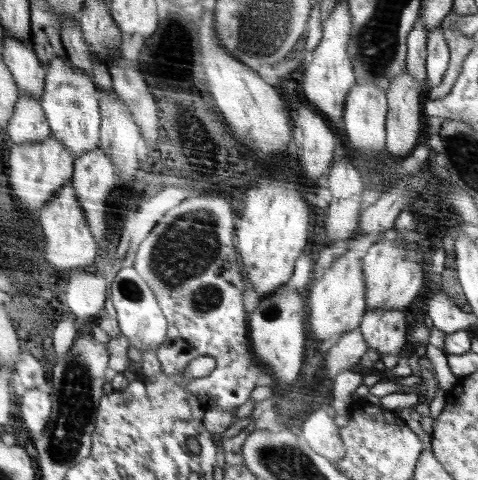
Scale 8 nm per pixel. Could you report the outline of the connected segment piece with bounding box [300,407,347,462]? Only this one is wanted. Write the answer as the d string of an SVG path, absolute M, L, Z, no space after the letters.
M324 407L305 419L300 437L310 449L328 458L328 461L338 462L347 455L346 446L342 446L343 439L338 436L338 428L334 426Z

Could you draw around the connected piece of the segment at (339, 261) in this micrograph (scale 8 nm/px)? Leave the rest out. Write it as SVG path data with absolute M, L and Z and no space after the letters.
M348 249L332 261L330 268L324 271L322 279L309 287L308 308L310 308L310 329L313 340L322 342L334 334L359 328L363 316L368 311L366 303L367 285L364 277L362 258L354 250Z

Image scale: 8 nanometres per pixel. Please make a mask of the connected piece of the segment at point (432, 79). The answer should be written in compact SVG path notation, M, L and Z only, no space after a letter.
M442 26L436 27L428 35L425 82L430 86L437 87L443 79L449 65L450 49L444 38Z

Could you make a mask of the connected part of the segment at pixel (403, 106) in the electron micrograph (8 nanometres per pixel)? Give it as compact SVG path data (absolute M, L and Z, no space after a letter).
M406 64L403 71L392 79L391 86L386 90L389 114L386 120L387 154L391 158L404 158L418 145L420 136L420 83L412 73L407 72Z

